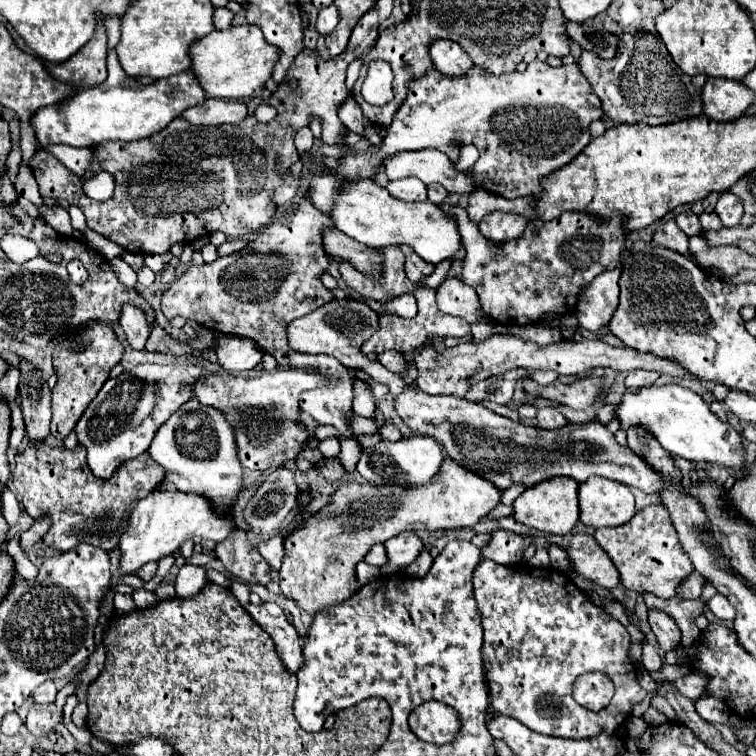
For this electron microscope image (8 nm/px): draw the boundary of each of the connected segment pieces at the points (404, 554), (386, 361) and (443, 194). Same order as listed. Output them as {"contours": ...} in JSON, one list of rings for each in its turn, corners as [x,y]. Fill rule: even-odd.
{"contours":[[[[400,533],[392,539],[388,539],[388,543],[384,543],[384,545],[386,545],[388,563],[384,567],[380,567],[382,575],[400,573],[404,567],[414,563],[422,551],[422,541],[416,533]]],[[[386,351],[386,353],[378,355],[378,361],[380,361],[386,369],[390,369],[390,371],[394,371],[394,373],[398,373],[398,375],[402,375],[402,373],[408,369],[408,363],[404,361],[402,353],[398,351]]],[[[436,183],[436,185],[428,185],[428,201],[432,201],[432,203],[442,203],[444,199],[448,197],[448,191],[444,189],[444,187],[440,187],[440,183]]]]}

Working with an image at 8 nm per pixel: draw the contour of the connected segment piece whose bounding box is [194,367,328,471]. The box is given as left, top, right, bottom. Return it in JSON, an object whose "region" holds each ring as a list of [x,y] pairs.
{"region":[[[278,367],[276,371],[262,373],[254,379],[220,371],[198,381],[194,397],[206,407],[216,407],[226,413],[226,419],[236,429],[240,463],[244,463],[246,469],[264,471],[292,461],[302,451],[308,433],[298,429],[298,393],[320,387],[326,381],[328,379],[322,375],[292,367]]]}

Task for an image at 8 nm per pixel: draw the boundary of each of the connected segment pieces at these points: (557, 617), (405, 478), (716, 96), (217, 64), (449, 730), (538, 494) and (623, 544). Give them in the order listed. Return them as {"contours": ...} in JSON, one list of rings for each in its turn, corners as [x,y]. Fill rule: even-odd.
{"contours":[[[[482,559],[482,563],[474,571],[474,579],[472,581],[474,581],[474,597],[476,597],[478,609],[482,613],[482,625],[484,625],[482,659],[484,659],[484,667],[486,667],[486,679],[488,679],[488,687],[490,687],[490,705],[492,705],[492,709],[496,713],[500,713],[500,715],[506,715],[506,717],[512,717],[512,719],[524,723],[528,729],[532,729],[536,733],[542,733],[542,735],[568,737],[568,739],[588,739],[588,737],[596,737],[598,733],[616,733],[618,727],[624,725],[624,721],[628,719],[632,707],[646,697],[646,691],[638,685],[638,679],[636,679],[636,667],[634,667],[634,663],[628,657],[632,639],[630,639],[630,633],[626,631],[626,627],[620,621],[616,621],[614,617],[610,617],[602,607],[598,607],[584,591],[580,591],[566,573],[558,573],[554,569],[534,569],[530,565],[500,565],[500,563]],[[586,671],[602,671],[602,673],[606,673],[612,679],[614,687],[616,687],[616,693],[612,697],[612,705],[602,709],[602,711],[598,711],[598,713],[588,713],[588,709],[580,707],[572,699],[572,683],[574,683],[574,679],[580,673],[586,673]]],[[[408,437],[396,443],[382,441],[372,449],[364,449],[358,461],[358,473],[368,479],[372,485],[396,483],[400,487],[418,487],[434,483],[434,477],[440,473],[444,463],[444,453],[434,439],[428,437]]],[[[708,79],[702,89],[704,113],[714,121],[734,121],[752,105],[752,91],[742,81],[734,79]]],[[[240,25],[224,31],[212,31],[210,35],[198,39],[190,47],[190,57],[192,71],[200,79],[208,97],[238,99],[252,97],[264,87],[264,83],[272,77],[272,67],[276,65],[276,59],[280,59],[280,51],[276,51],[276,47],[264,39],[260,27]]],[[[428,701],[416,707],[410,713],[410,729],[412,733],[432,745],[446,745],[456,735],[460,735],[460,715],[456,715],[456,709],[440,703],[440,701]]],[[[556,477],[542,481],[534,487],[528,487],[514,503],[512,517],[524,523],[530,529],[548,533],[548,535],[568,535],[578,523],[578,483],[570,477]]],[[[650,505],[644,511],[636,513],[624,525],[596,529],[594,539],[620,571],[622,585],[636,593],[654,593],[656,597],[664,599],[674,597],[676,585],[694,571],[692,561],[684,555],[684,549],[680,547],[676,529],[672,527],[670,515],[664,505]]]]}

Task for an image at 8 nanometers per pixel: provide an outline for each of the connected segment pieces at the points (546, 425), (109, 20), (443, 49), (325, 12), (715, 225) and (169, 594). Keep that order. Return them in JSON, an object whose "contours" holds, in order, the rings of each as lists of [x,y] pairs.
{"contours":[[[[538,407],[536,419],[538,419],[538,427],[542,429],[558,429],[568,423],[566,417],[556,407]]],[[[109,15],[104,20],[106,34],[108,37],[108,50],[116,47],[120,40],[120,20],[118,16]]],[[[436,39],[428,45],[430,59],[434,67],[444,75],[464,75],[468,67],[472,65],[472,59],[468,59],[468,53],[450,39]]],[[[328,5],[324,9],[320,9],[318,13],[318,21],[316,21],[316,29],[318,33],[322,35],[328,35],[338,23],[338,11],[336,11],[336,5]]],[[[700,213],[698,215],[698,219],[700,219],[700,225],[702,225],[702,229],[704,231],[716,231],[716,229],[720,229],[722,227],[722,223],[720,223],[720,217],[716,215],[716,213]]],[[[162,581],[162,583],[154,589],[154,593],[156,593],[158,599],[172,599],[172,597],[176,597],[176,593],[174,593],[174,583],[170,583],[170,581]]]]}

